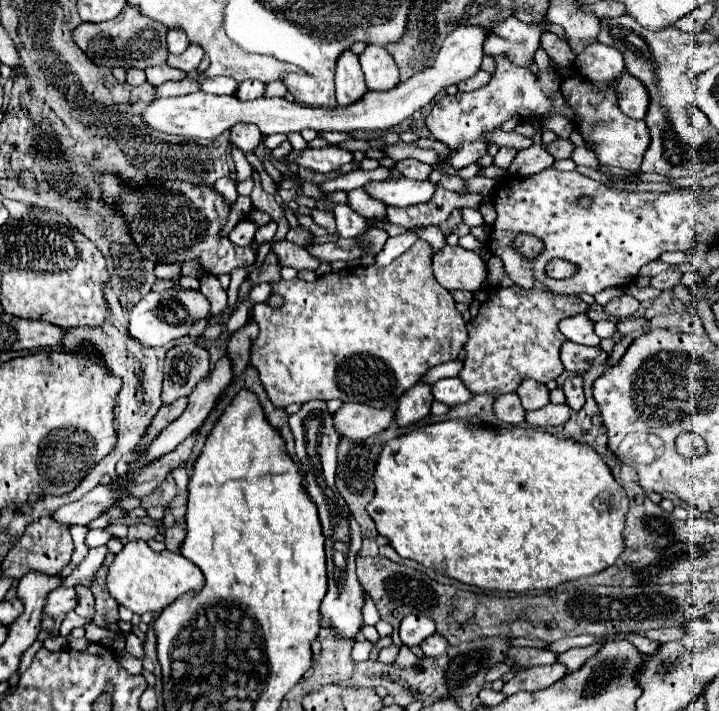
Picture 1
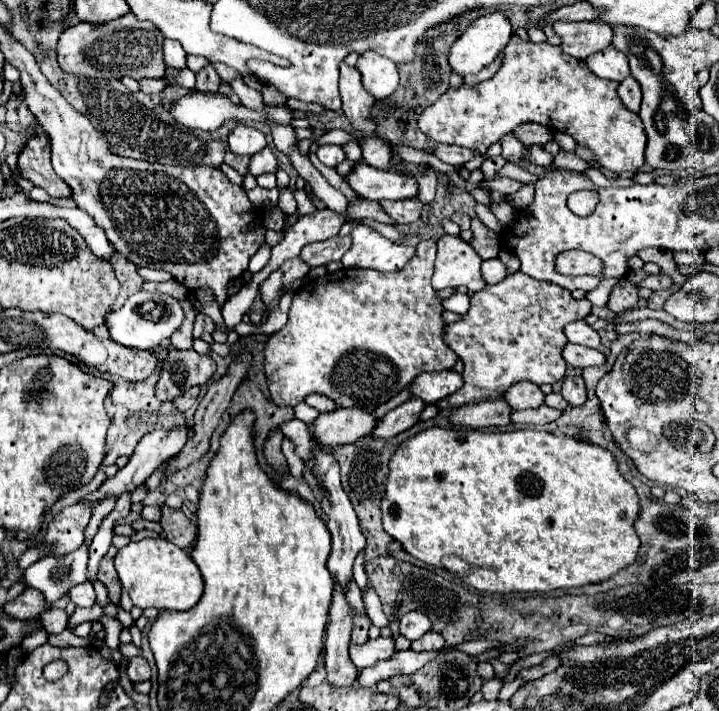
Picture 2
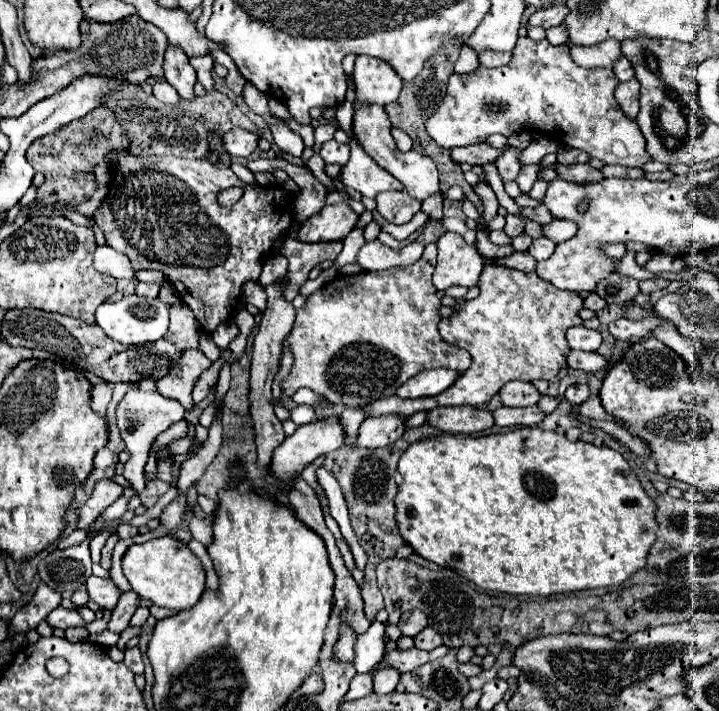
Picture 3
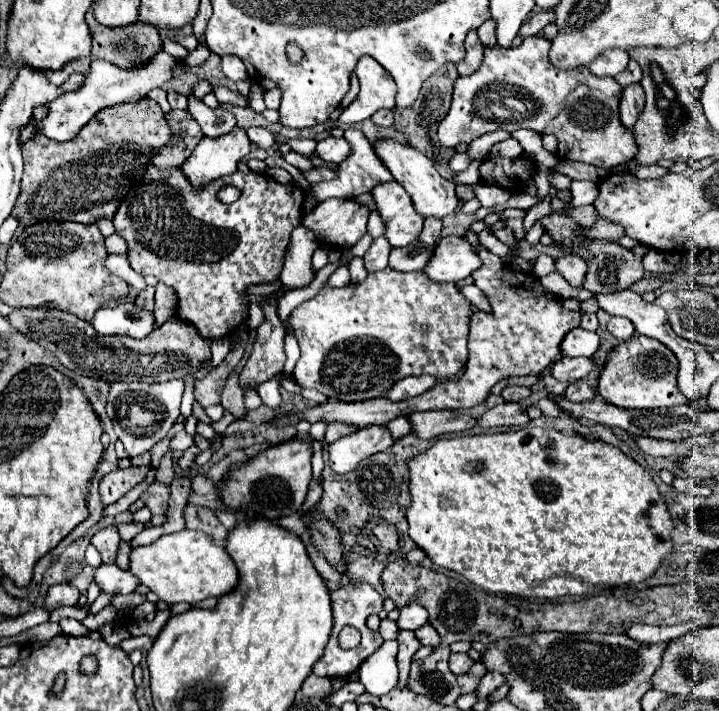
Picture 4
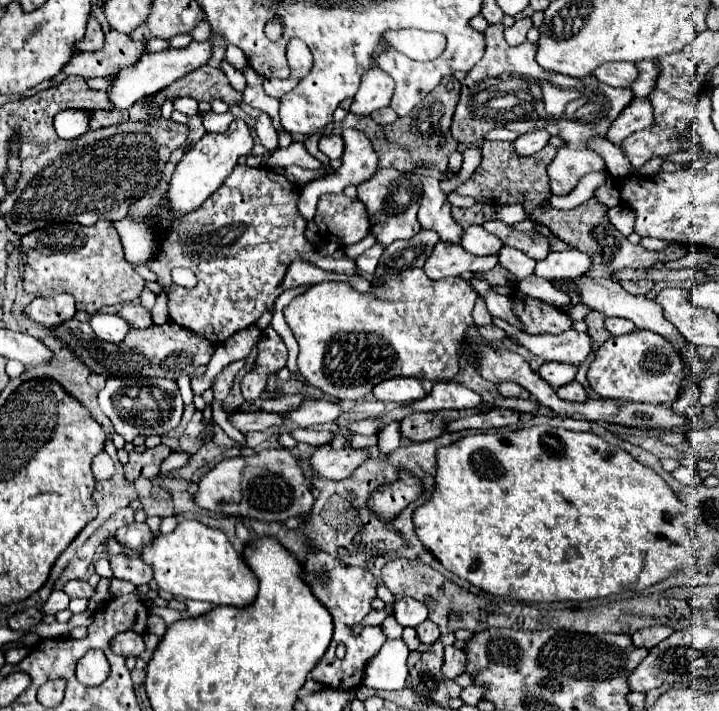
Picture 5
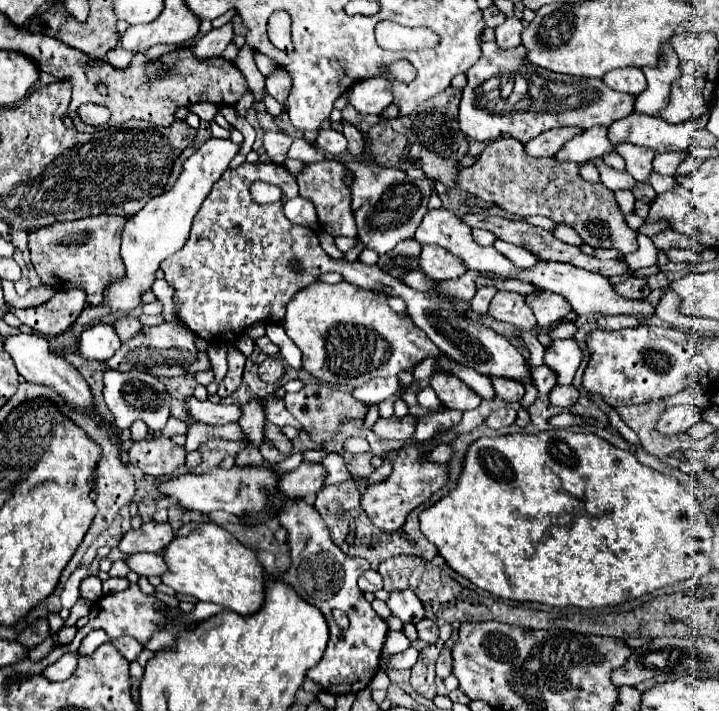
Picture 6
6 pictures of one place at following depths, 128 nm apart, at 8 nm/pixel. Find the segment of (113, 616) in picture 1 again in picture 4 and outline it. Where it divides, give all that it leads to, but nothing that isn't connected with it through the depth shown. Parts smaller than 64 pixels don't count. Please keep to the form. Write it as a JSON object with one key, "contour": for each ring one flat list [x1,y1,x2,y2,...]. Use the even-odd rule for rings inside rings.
{"contour":[[108,526,92,536,92,546,100,552,104,564,112,564,116,560,116,550,120,544,120,534,116,526]]}

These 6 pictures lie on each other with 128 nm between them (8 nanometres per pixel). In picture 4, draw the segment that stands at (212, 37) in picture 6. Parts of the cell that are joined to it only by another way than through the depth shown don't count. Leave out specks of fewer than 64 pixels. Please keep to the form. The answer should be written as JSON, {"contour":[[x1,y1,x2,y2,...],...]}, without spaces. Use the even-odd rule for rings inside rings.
{"contour":[[158,52,146,66,132,68,132,70,122,70,106,60,92,60,90,70,84,74,84,84,78,90,64,92,62,96,52,100,48,104,48,116,44,116,44,120,40,120,40,124,36,124,36,120,30,120,26,124,26,128,20,130,20,146,24,144,24,140,32,140,32,136,36,136,36,132,44,132,52,140,72,140,78,134,78,130,98,110,114,106,114,104,122,104,122,102,136,102,136,100,144,98,152,88,160,88,164,82,168,82,172,78,176,62,178,62,178,58,174,58,166,52]]}

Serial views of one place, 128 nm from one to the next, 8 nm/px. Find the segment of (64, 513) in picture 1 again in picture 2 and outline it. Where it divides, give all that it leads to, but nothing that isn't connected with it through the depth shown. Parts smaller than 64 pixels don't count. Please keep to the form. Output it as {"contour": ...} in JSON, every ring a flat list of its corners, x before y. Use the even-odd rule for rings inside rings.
{"contour":[[184,424,184,428,172,428,172,432,164,432,164,428,156,428,154,432,146,434,146,436,138,442,136,452,132,454,132,458,128,460,128,464,126,464,122,470,118,470,116,476,104,480,104,484,102,484,98,490,86,494,86,496,80,500,80,504,94,506,94,504,98,504,98,502,102,502,102,500,106,500,106,498,112,498,112,496,114,496,114,498,120,498,120,492,134,492,138,486,142,486,142,484,150,478,150,474,152,474,156,468,160,468,168,458,176,456,176,454,184,448,184,444,186,444,186,440,188,440,188,430,190,430,190,426]]}

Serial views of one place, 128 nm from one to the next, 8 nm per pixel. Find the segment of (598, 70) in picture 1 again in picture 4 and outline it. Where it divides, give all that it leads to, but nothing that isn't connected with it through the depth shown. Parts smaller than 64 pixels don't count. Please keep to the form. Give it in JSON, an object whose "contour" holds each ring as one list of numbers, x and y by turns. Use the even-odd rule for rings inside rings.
{"contour":[[630,60,626,72,620,72,620,76,616,76,616,82,620,82,620,86,628,86,628,84,640,82,640,78,642,78,640,66,638,66,634,60]]}

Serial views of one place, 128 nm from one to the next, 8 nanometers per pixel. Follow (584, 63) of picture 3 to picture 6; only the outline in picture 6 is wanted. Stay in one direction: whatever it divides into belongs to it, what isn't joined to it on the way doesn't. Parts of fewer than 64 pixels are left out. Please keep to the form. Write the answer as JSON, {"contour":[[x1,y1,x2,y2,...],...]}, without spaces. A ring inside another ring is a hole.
{"contour":[[616,68,608,72,608,76,602,76,604,84,608,84,612,90,618,92,628,92,638,96,646,88,646,78,642,70,638,68]]}

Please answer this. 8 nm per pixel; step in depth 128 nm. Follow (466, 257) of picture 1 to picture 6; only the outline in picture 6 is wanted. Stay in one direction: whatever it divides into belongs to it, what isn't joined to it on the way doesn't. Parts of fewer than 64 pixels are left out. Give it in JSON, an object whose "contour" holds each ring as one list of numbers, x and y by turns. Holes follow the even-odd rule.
{"contour":[[436,246,422,248,420,268,424,274,428,274,434,280,452,280,466,272,464,262,440,246,438,248]]}

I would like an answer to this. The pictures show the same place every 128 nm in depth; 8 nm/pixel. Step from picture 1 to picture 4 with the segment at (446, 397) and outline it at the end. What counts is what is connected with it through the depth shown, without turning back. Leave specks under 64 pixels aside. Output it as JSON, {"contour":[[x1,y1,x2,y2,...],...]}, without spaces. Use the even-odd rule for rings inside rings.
{"contour":[[416,376,416,378,406,378,406,380,400,380,398,384,392,386,392,390,386,394,390,400,394,402,400,402,400,400,406,400,406,398,414,398,414,396,420,396,424,394,426,390,434,388,438,384,436,376]]}

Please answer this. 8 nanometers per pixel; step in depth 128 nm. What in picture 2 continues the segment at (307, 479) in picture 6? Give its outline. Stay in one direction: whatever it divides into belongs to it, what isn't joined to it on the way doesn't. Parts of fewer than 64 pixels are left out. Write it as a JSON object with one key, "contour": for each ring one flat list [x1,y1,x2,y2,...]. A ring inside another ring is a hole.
{"contour":[[410,396,406,402,402,402,394,410,390,410,382,420,378,420,372,434,380,436,380,438,392,438,392,436,412,428,420,420,420,414,422,414,424,406,426,404,420,398]]}

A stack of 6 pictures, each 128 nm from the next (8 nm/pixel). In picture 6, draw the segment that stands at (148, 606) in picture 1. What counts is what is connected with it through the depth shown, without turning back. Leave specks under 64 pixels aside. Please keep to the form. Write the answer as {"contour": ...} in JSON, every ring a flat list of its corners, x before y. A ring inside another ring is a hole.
{"contour":[[196,524,188,536,176,536,160,554,168,566,162,574,162,582,178,594,190,594,196,600,220,604,242,616,260,610,264,602,264,568,258,564,252,548,240,544,218,524]]}

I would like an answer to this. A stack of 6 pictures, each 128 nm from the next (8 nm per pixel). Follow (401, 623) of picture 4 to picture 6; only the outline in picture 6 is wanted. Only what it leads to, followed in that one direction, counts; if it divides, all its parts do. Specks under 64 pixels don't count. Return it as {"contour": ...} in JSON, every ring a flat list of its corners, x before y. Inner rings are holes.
{"contour":[[412,590,392,592,390,600,386,604,392,610,392,614,398,616,402,622,418,624,424,618,424,606,422,606,422,602,418,600,418,596]]}

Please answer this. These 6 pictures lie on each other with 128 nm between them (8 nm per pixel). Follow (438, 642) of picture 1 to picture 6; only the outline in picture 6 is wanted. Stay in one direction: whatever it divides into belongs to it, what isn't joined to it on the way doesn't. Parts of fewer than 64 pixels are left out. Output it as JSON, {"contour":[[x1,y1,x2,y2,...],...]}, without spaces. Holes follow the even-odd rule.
{"contour":[[428,618,420,620,416,624,416,630,418,630,418,638,424,640,426,644,432,644,438,640,438,624,434,620,428,620]]}

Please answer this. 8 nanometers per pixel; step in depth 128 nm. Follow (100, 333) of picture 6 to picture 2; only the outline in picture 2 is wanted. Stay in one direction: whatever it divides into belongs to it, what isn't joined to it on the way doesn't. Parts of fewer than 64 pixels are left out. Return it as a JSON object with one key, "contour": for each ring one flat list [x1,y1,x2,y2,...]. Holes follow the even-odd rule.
{"contour":[[136,292,124,302,120,310,112,310,106,318,110,338,132,350,154,350,160,344,166,344,172,332,176,332,176,328,180,328,182,322,184,322,184,310,176,298,168,294,150,294,150,292]]}

